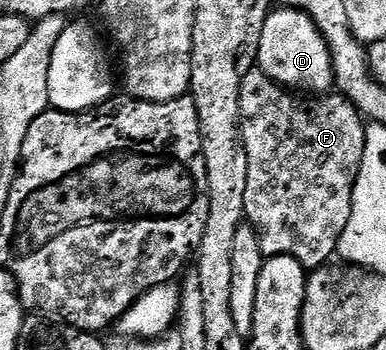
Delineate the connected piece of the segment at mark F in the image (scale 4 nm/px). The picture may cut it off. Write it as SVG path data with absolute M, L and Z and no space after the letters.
M260 72L245 77L241 109L246 115L253 114L243 130L251 160L247 214L260 233L264 253L289 254L307 268L324 267L328 258L337 254L337 246L353 218L353 190L365 156L366 119L357 105L340 92L302 96Z

